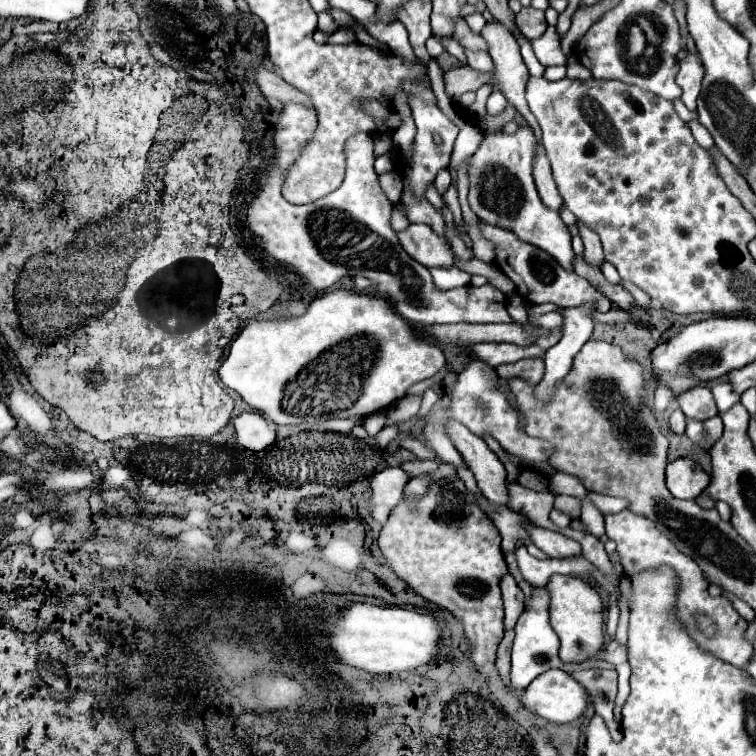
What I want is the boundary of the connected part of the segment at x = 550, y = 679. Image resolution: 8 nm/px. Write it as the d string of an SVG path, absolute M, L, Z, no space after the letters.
M546 670L532 680L520 702L526 710L548 722L566 724L582 716L588 694L568 672Z

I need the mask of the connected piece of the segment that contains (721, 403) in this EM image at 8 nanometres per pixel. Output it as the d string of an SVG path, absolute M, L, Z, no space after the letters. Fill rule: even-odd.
M728 382L714 384L712 394L714 394L714 400L716 400L716 406L718 406L720 414L724 414L730 406L734 406L740 400L740 396L736 392L732 392L732 386L728 386Z

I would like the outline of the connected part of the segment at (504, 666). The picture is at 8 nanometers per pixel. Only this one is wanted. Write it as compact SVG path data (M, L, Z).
M514 630L504 632L504 638L498 644L498 654L496 654L496 668L498 668L500 676L504 678L506 686L508 686L508 672L510 672L510 648L512 648L512 640L514 640Z

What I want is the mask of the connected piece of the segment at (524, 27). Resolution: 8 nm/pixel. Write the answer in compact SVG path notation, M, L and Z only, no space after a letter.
M532 6L528 8L522 8L518 14L516 14L516 24L520 28L520 32L526 36L526 38L540 38L546 30L546 20L544 20L544 12L542 10L536 10Z

